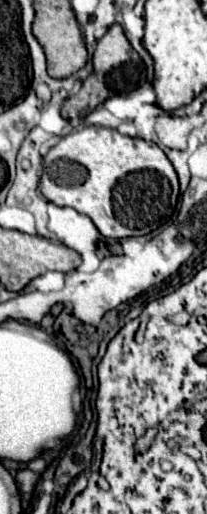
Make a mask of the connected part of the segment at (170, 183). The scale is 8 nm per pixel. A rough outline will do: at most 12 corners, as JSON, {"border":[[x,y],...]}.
{"border":[[88,125],[44,157],[42,195],[104,237],[172,221],[178,175],[146,139]]}

